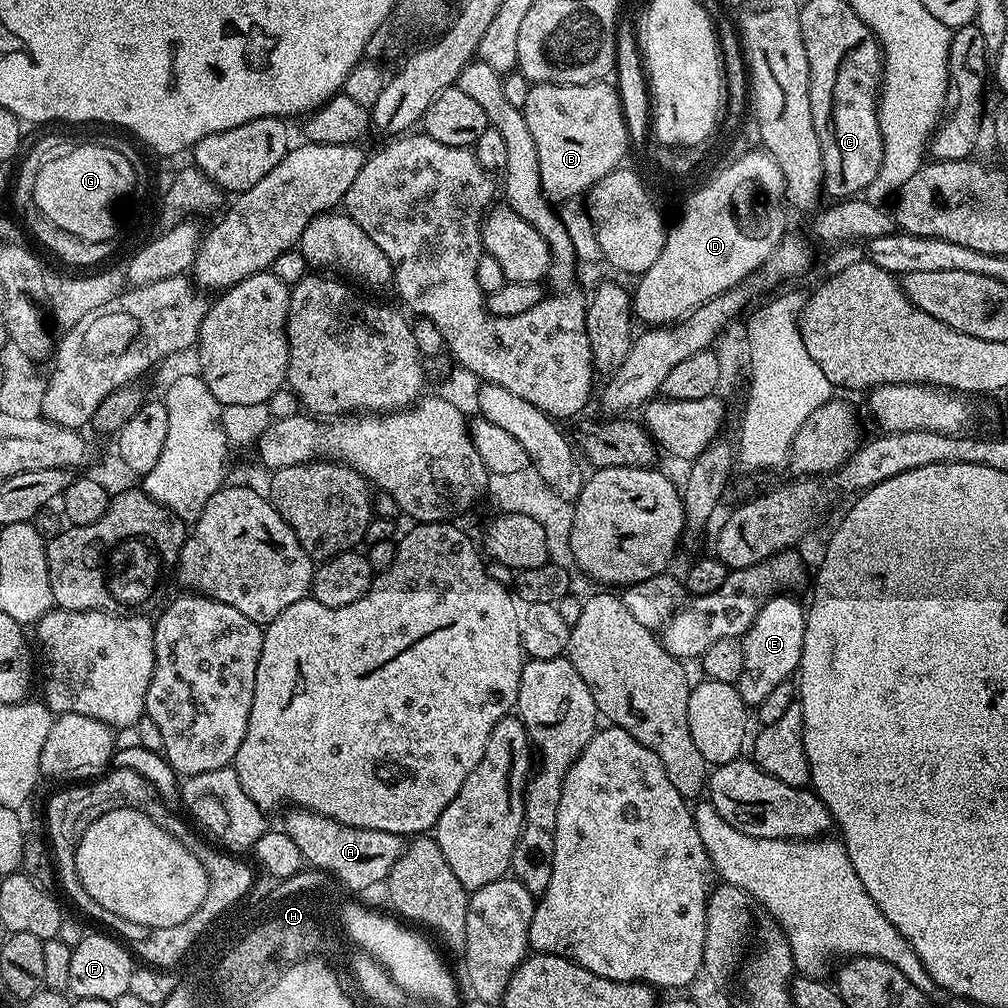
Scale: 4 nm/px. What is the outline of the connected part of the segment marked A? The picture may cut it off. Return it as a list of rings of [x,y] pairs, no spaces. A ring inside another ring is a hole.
[[[293,807],[291,811],[286,831],[294,838],[298,850],[302,850],[305,862],[313,869],[327,873],[333,881],[341,880],[356,892],[375,884],[383,885],[406,843],[403,836],[395,836],[386,830],[346,826],[334,818],[311,812],[309,808]]]

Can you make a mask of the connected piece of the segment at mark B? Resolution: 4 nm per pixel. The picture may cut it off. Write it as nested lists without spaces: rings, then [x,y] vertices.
[[[608,82],[531,85],[523,108],[538,149],[542,190],[553,202],[587,193],[606,174],[625,163],[630,137],[617,89]]]

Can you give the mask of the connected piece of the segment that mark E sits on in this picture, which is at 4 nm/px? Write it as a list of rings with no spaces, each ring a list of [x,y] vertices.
[[[788,594],[772,597],[762,606],[762,610],[758,610],[754,622],[742,637],[744,661],[742,674],[735,683],[744,704],[760,705],[778,686],[778,682],[789,679],[799,669],[805,615],[805,605],[800,605],[796,598]]]

